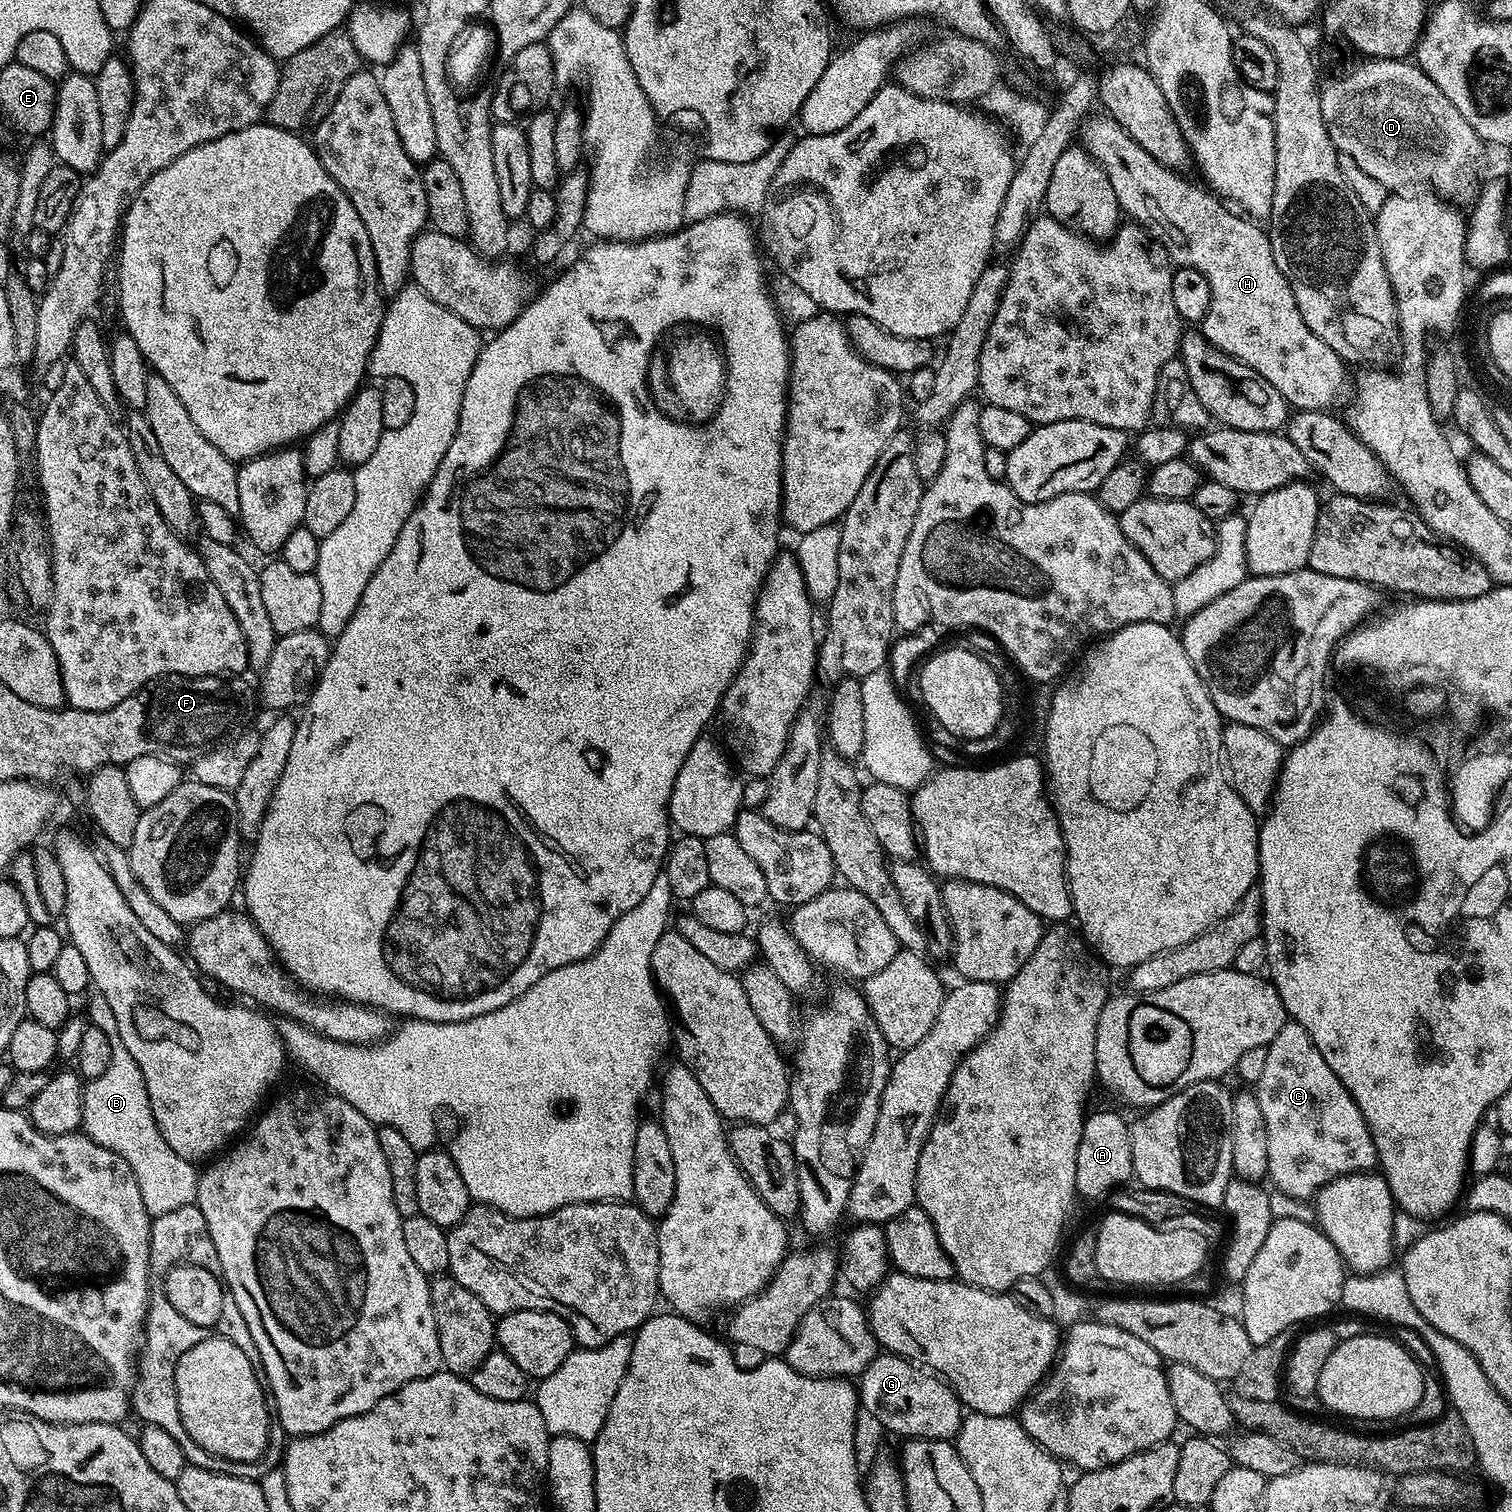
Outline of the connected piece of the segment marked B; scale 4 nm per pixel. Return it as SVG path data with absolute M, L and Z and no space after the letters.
M99 994L93 995L88 1004L87 1019L98 1030L110 1038L110 1066L98 1078L84 1084L84 1101L82 1102L82 1132L89 1136L98 1146L106 1146L114 1154L126 1158L130 1170L138 1178L138 1190L142 1190L142 1202L149 1216L155 1218L162 1214L170 1214L170 1210L178 1210L178 1206L186 1206L196 1199L196 1177L198 1168L193 1161L178 1158L170 1146L166 1146L166 1138L162 1138L162 1130L154 1122L154 1114L150 1110L150 1094L146 1094L146 1078L142 1078L142 1070L138 1070L138 1062L130 1058L130 1050L122 1046L122 1038L118 1034L118 1022L114 1022L114 1013L110 1010L110 1002Z

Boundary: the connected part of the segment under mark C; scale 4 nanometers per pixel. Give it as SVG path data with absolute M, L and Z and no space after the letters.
M1289 1022L1278 1030L1278 1034L1274 1034L1266 1048L1266 1066L1262 1078L1258 1078L1254 1091L1258 1106L1262 1106L1262 1115L1266 1117L1267 1179L1276 1183L1275 1191L1307 1201L1331 1180L1377 1167L1374 1138L1366 1126L1366 1118L1362 1118L1362 1110L1358 1110L1352 1095L1346 1086L1342 1086L1334 1070L1326 1066L1326 1058L1318 1054L1318 1046L1314 1046L1310 1034L1306 1034L1302 1025Z

